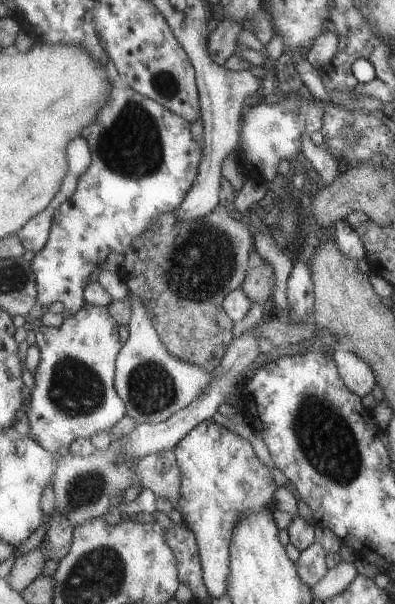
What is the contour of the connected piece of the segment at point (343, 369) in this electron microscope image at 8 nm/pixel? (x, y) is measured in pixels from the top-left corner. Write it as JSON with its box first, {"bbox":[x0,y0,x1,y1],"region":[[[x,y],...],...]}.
{"bbox":[333,349,375,395],"region":[[[343,349],[333,350],[333,359],[344,383],[353,393],[367,395],[375,384],[374,373],[360,357]]]}

